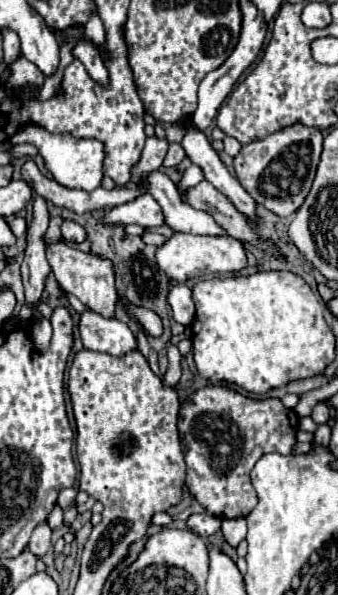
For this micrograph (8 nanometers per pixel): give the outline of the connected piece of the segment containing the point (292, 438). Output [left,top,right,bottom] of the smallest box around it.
[178,385,298,517]

